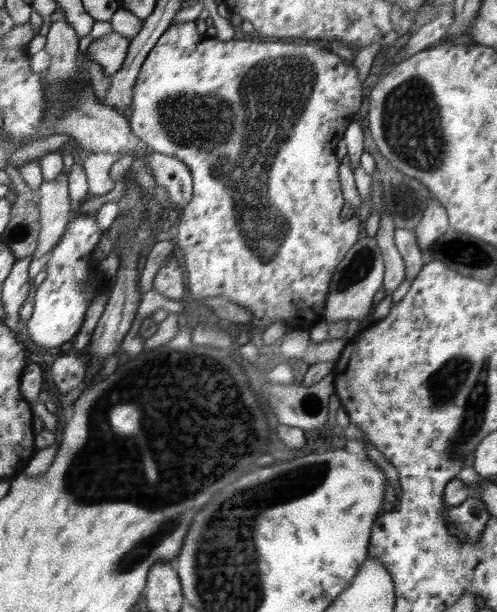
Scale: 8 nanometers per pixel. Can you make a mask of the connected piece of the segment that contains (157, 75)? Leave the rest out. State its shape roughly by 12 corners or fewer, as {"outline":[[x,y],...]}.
{"outline":[[170,24],[131,132],[187,293],[310,331],[357,243],[359,71]]}

